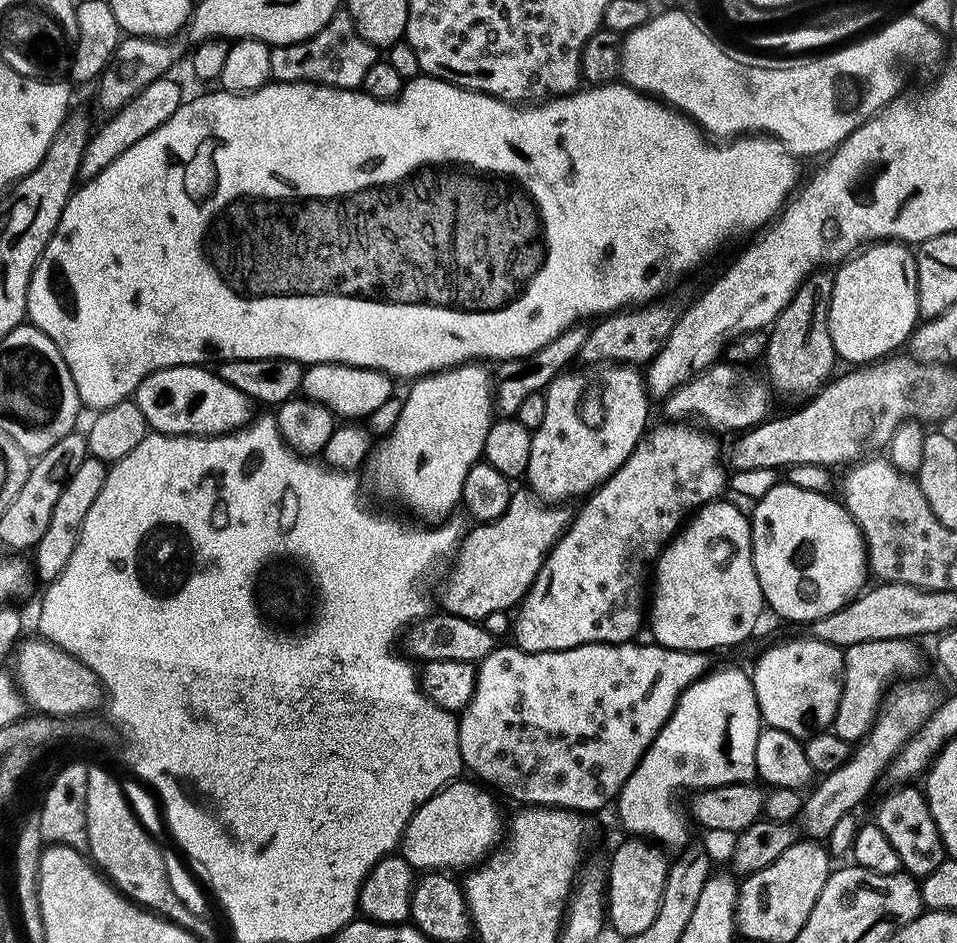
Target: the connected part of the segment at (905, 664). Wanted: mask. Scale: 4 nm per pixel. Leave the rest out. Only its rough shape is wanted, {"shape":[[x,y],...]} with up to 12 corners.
{"shape":[[911,639],[843,649],[844,677],[832,727],[859,742],[886,685],[920,668]]}

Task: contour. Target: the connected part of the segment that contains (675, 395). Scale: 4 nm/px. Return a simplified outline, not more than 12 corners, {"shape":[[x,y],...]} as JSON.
{"shape":[[717,362],[663,401],[713,433],[763,424],[770,388]]}

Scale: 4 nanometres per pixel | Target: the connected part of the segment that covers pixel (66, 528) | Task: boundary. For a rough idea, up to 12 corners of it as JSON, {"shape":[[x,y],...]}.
{"shape":[[88,456],[66,482],[34,549],[44,582],[62,574],[108,468]]}

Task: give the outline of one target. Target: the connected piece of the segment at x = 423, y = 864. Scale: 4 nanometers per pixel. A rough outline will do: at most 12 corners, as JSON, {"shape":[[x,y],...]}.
{"shape":[[457,778],[405,826],[412,869],[471,870],[501,843],[493,793]]}

